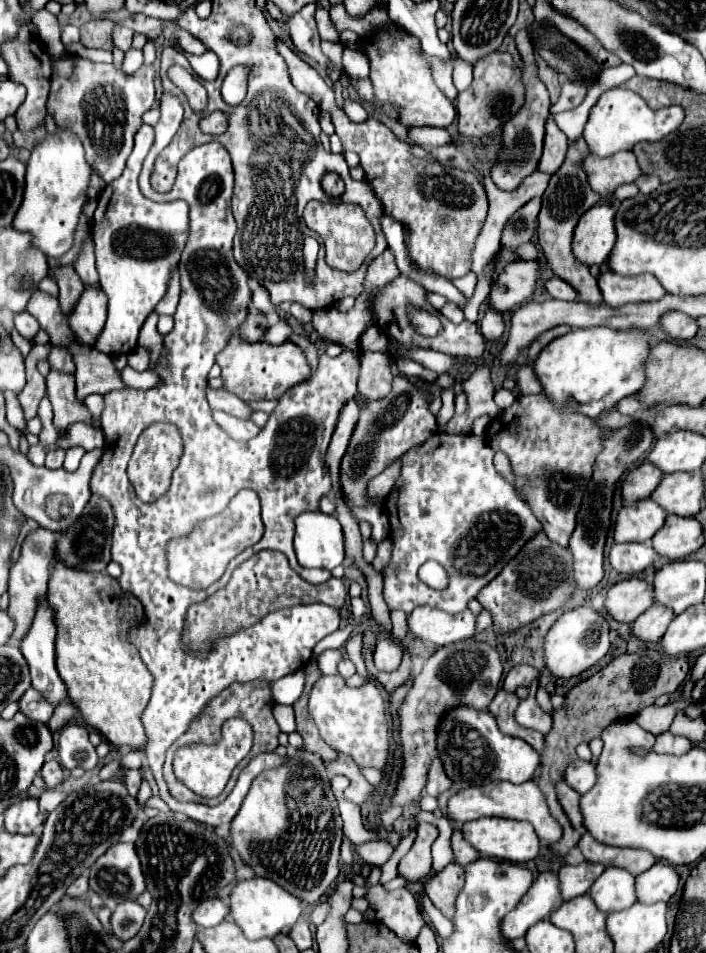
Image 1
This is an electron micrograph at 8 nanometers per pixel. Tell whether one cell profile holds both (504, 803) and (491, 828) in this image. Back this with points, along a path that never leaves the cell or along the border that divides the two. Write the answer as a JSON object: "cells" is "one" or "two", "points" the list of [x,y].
{"cells":"two","points":[[460,827],[464,823],[475,821],[482,817],[524,820],[532,824],[534,831],[536,831],[543,844]]}

